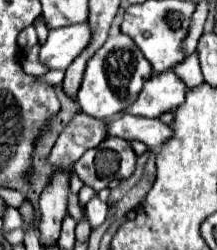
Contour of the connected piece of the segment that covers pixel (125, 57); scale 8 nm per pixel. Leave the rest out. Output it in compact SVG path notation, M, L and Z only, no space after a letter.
M119 33L115 37L109 37L87 61L83 83L77 93L77 103L81 111L85 111L87 115L93 115L97 119L111 119L117 113L123 113L125 107L135 103L137 95L143 89L143 83L151 75L153 75L153 67L151 63L147 63L147 59L143 59L139 47L135 47L131 37Z

